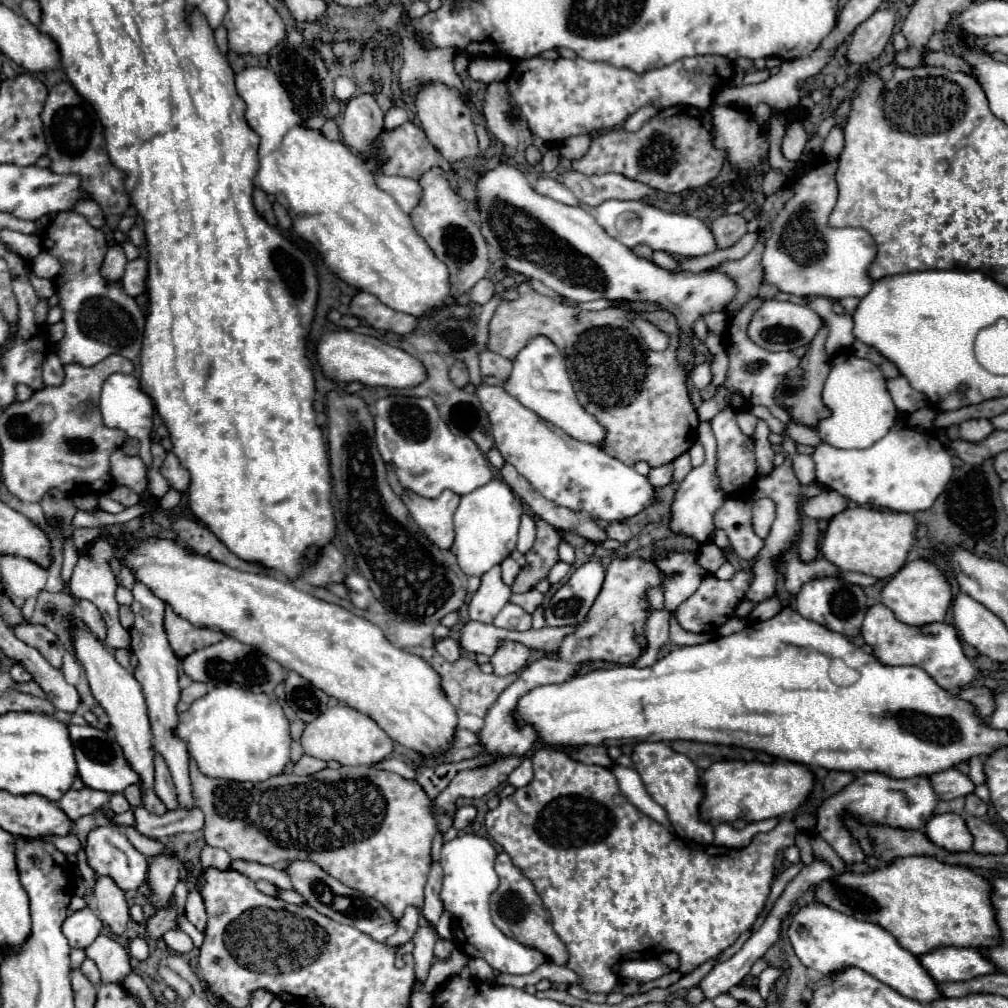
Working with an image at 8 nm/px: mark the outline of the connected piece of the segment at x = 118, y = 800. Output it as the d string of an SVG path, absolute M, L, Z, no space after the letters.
M117 792L117 794L113 794L113 796L111 796L109 808L111 808L115 814L121 814L121 812L127 812L131 806L129 806L129 802L125 800L125 796L123 796L121 792Z

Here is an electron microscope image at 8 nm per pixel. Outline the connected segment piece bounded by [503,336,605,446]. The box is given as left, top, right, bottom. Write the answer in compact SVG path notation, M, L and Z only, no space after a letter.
M535 336L525 344L525 348L513 360L513 372L509 380L503 384L503 388L511 396L515 396L523 406L537 412L543 420L553 422L555 426L563 428L575 440L603 446L601 440L605 438L605 430L577 402L571 380L567 376L563 354L557 350L557 346L547 336Z

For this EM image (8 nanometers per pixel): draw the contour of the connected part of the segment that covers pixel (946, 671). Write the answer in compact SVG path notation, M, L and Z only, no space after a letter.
M877 602L867 610L861 634L863 634L865 642L873 648L873 654L883 664L889 664L889 666L903 666L903 664L905 666L919 666L945 690L953 690L953 688L957 690L957 688L969 684L977 676L977 670L965 658L961 642L959 642L959 638L955 634L955 628L951 624L931 622L931 624L915 628L915 626L899 622L885 604Z

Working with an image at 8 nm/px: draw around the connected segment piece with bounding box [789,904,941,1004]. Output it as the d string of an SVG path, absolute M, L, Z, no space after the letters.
M813 904L801 908L795 914L793 924L789 926L789 938L799 960L823 976L837 974L845 968L861 968L873 978L889 984L903 996L917 1002L931 1004L933 1000L941 998L937 982L921 966L919 958L901 948L897 940L877 924L855 920L853 916L845 916L843 912L837 912L825 904Z

